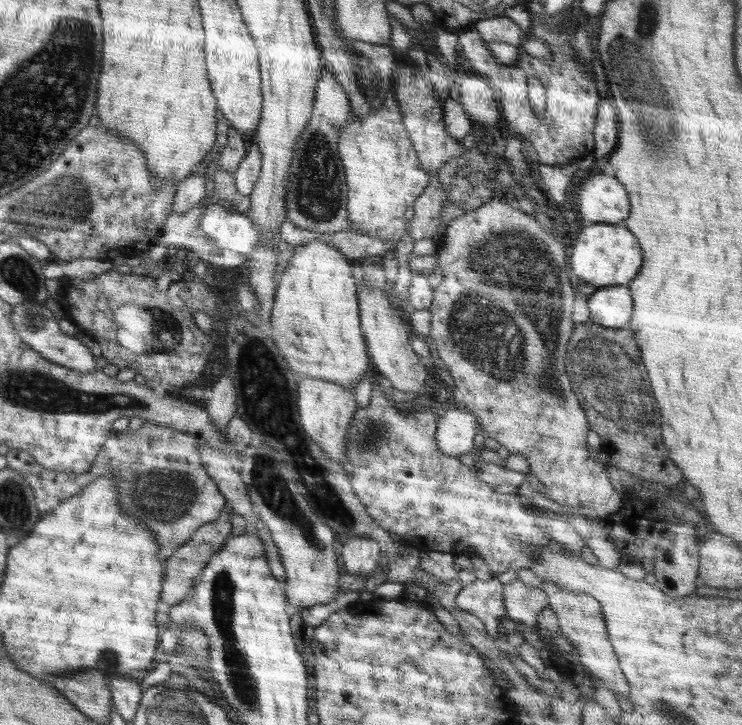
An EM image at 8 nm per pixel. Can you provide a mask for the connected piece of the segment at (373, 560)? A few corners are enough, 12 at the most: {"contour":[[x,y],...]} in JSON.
{"contour":[[354,537],[342,546],[348,574],[369,578],[380,546]]}

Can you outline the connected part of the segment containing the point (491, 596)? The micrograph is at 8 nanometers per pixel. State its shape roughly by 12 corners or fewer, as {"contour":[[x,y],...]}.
{"contour":[[476,580],[463,585],[457,607],[480,618],[500,644],[498,620],[507,615],[504,587]]}

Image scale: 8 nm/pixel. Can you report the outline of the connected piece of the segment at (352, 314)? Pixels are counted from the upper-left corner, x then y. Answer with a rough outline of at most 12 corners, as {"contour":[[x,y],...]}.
{"contour":[[295,246],[267,330],[302,379],[374,371],[353,263]]}

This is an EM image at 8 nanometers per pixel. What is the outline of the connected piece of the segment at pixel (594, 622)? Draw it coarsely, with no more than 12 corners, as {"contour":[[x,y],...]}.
{"contour":[[550,580],[559,635],[590,678],[629,698],[600,604]]}

